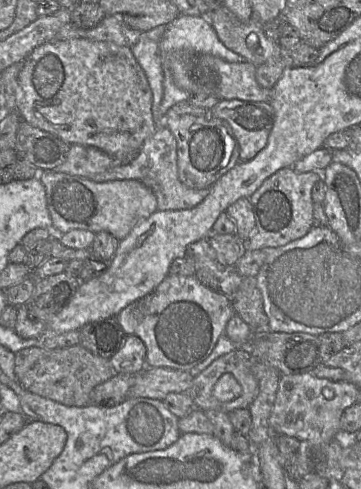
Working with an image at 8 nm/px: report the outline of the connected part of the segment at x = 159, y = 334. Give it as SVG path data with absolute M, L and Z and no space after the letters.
M168 274L152 292L127 305L116 318L126 335L136 335L145 343L146 367L190 371L208 357L218 339L226 334L227 323L234 314L231 299L219 290L206 287L195 275Z

